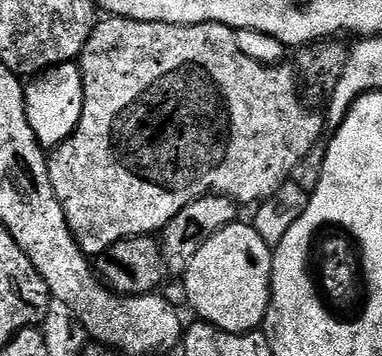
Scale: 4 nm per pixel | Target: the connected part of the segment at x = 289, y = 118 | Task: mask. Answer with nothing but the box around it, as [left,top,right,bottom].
[48,16,326,258]

